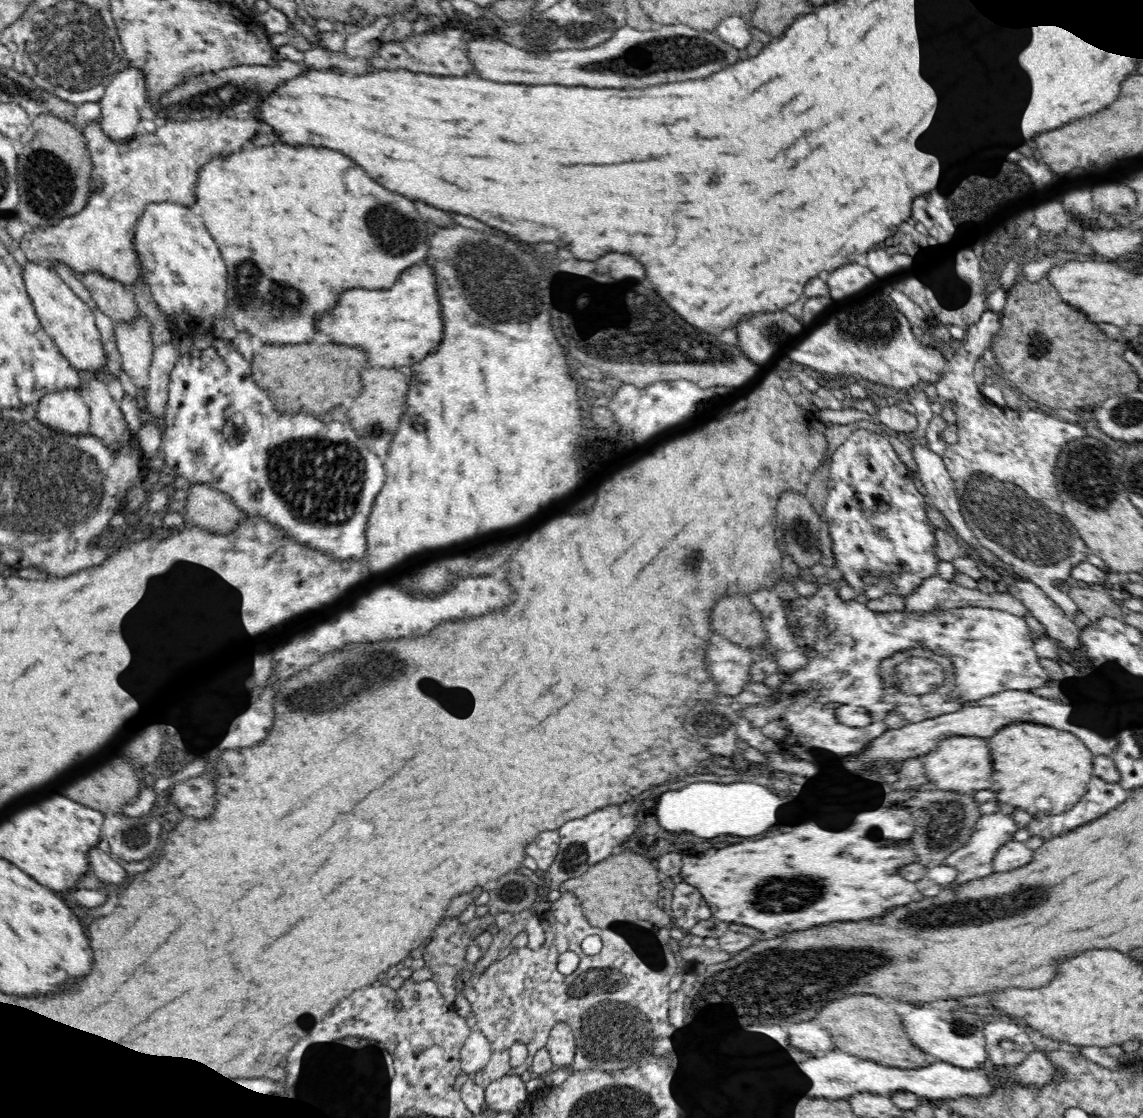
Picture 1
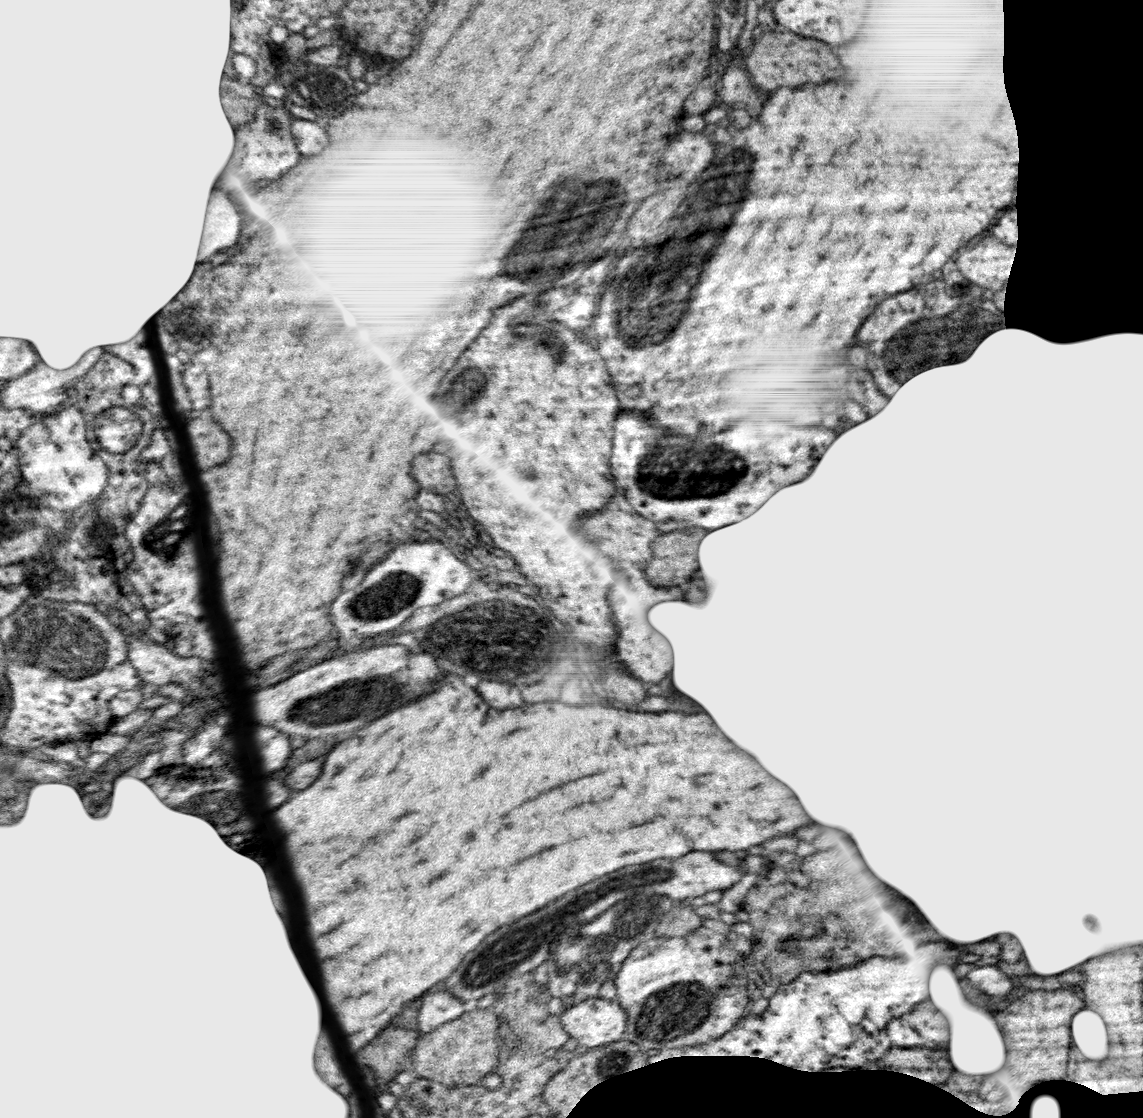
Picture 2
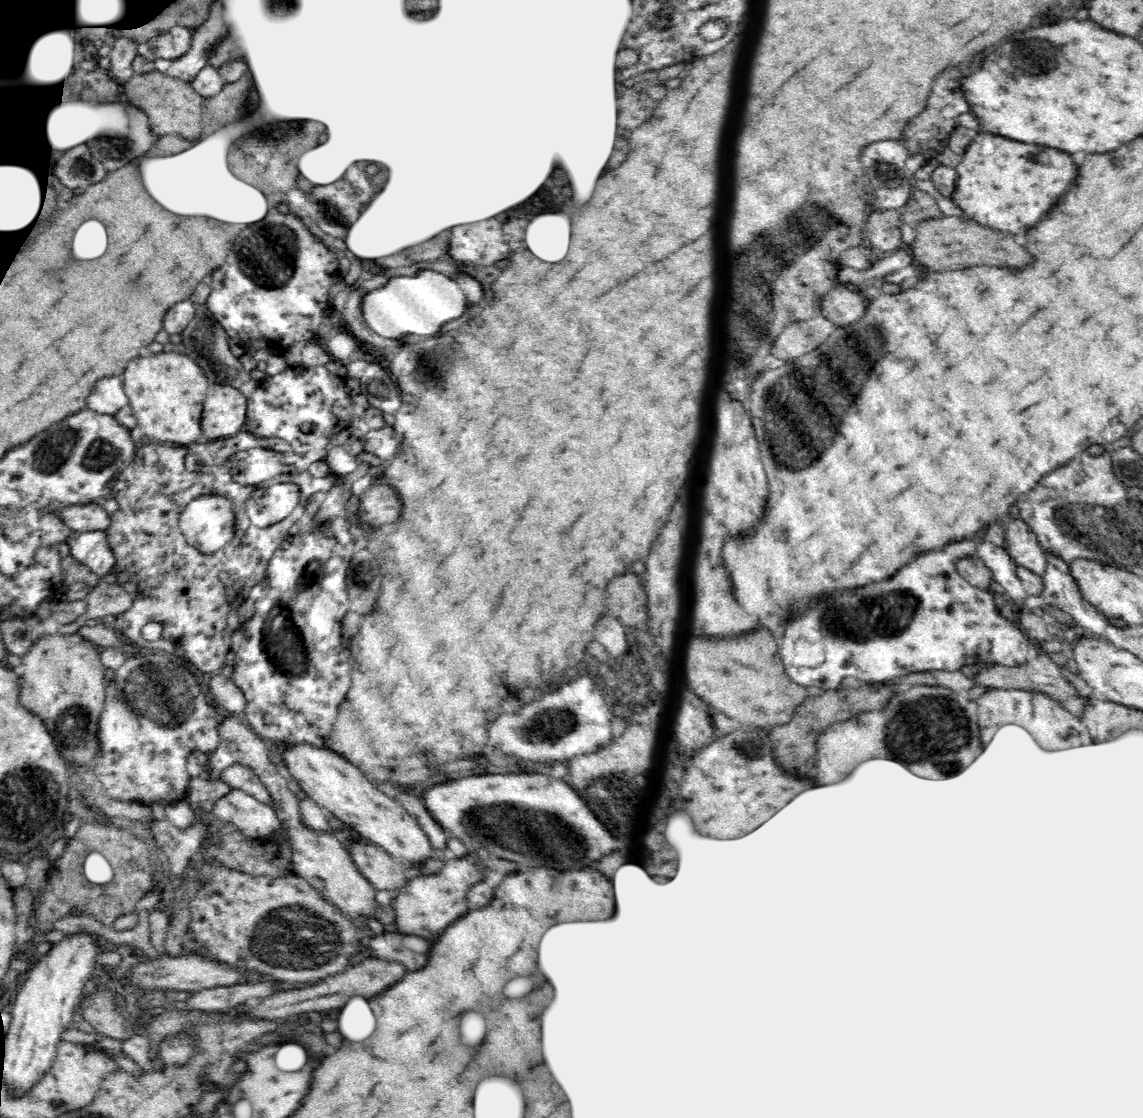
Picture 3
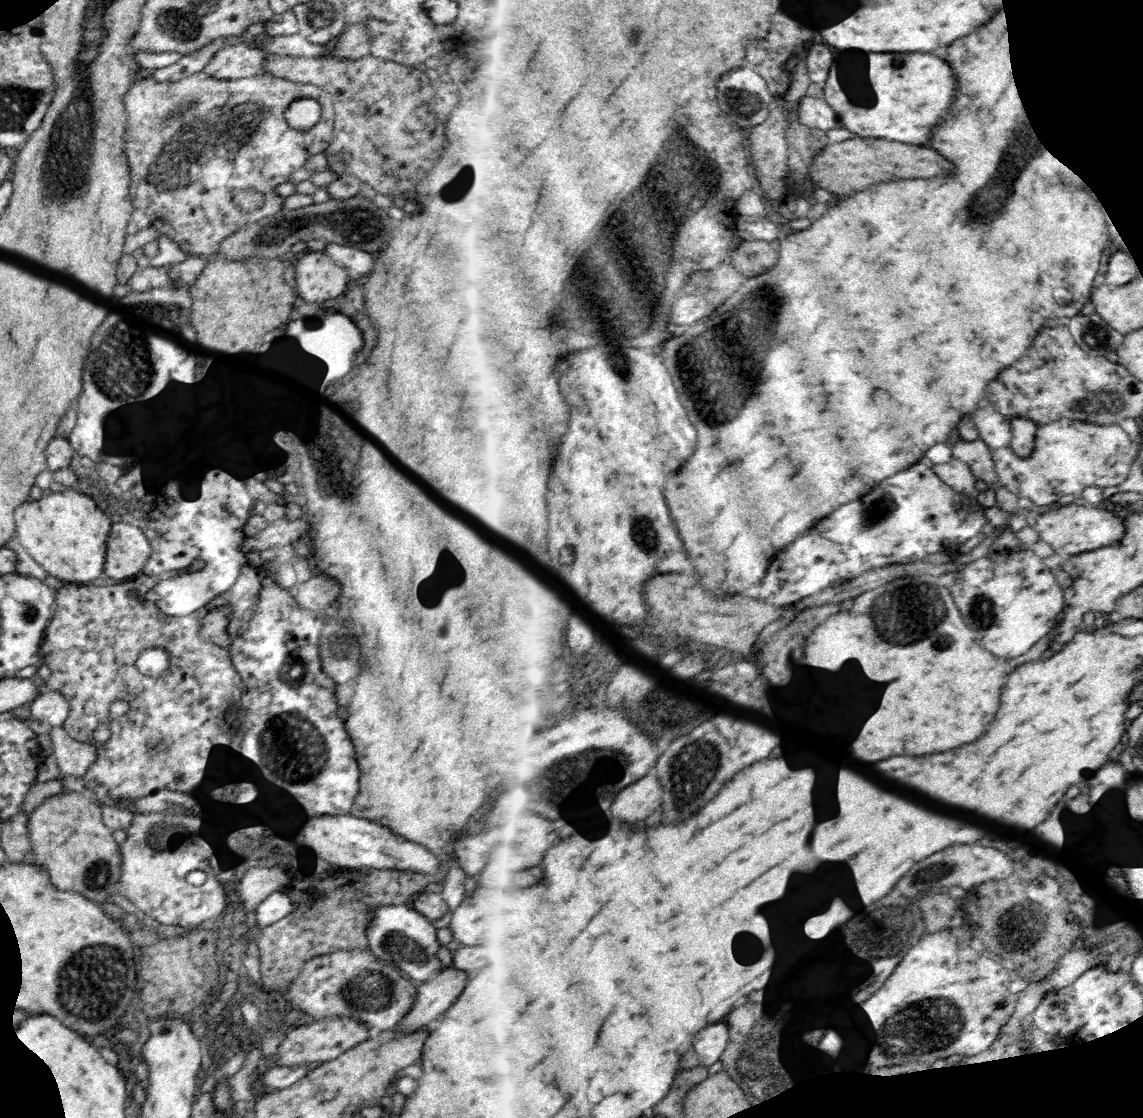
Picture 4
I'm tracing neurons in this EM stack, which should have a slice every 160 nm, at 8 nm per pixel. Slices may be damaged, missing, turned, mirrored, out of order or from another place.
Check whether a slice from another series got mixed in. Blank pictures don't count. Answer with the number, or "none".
none

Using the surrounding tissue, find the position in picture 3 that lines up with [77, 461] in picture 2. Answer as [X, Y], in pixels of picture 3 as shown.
[228, 523]

